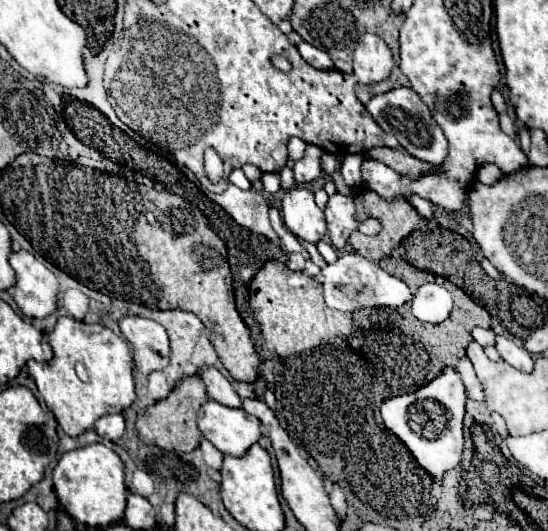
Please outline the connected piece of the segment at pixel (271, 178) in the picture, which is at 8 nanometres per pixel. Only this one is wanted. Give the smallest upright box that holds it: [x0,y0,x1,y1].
[261,172,281,194]

